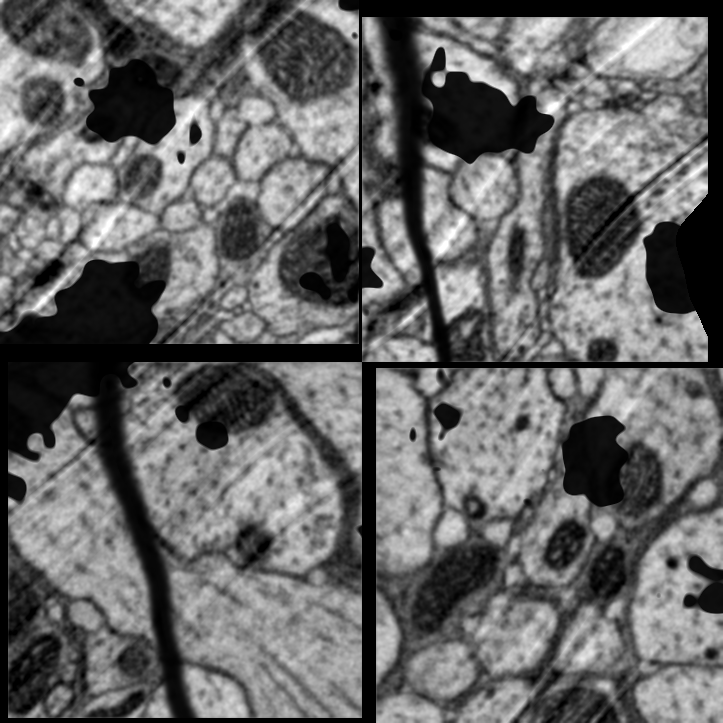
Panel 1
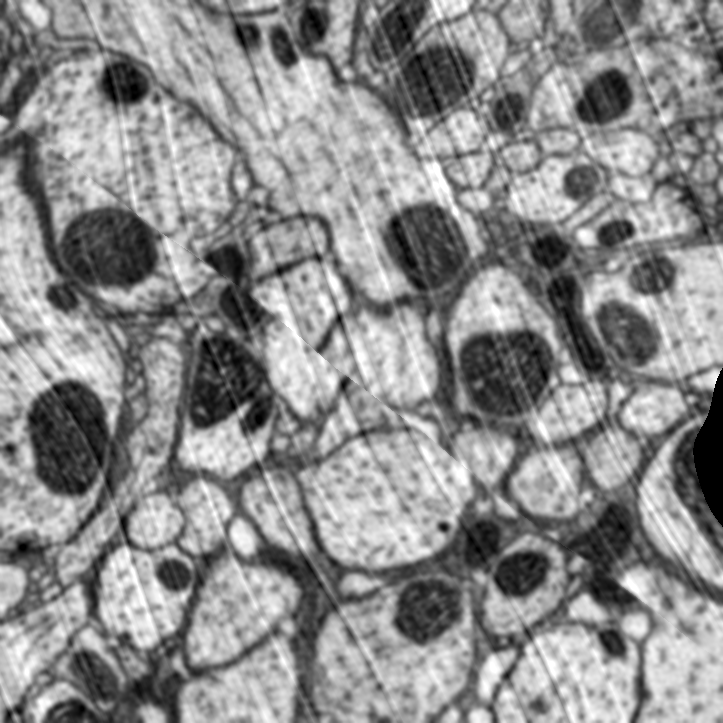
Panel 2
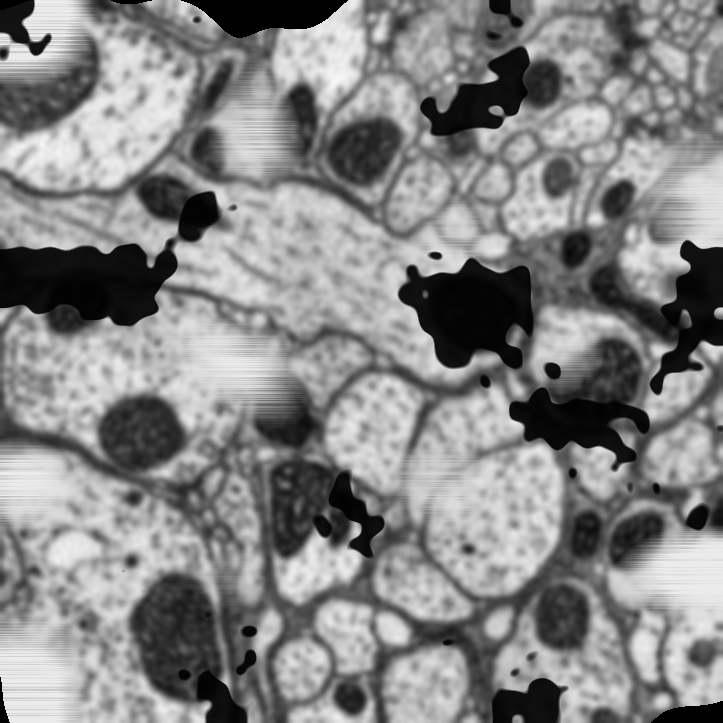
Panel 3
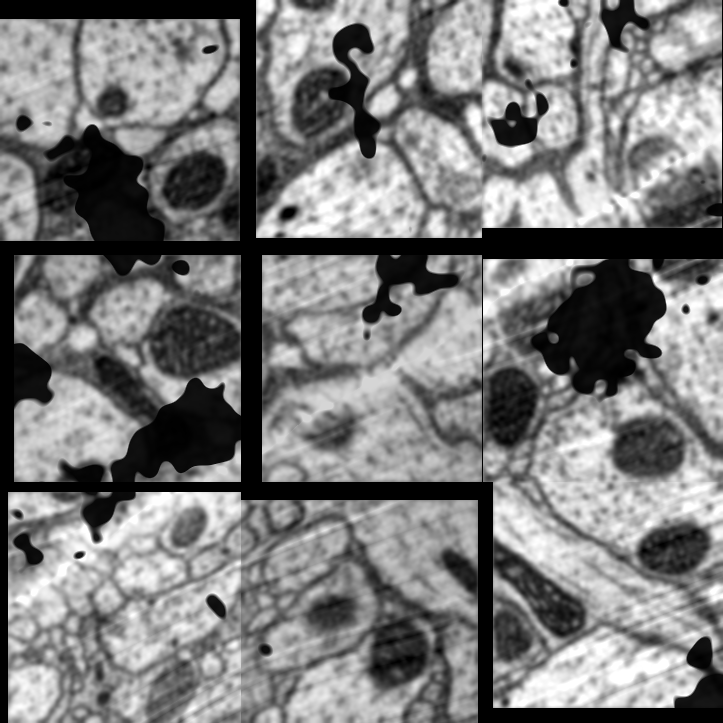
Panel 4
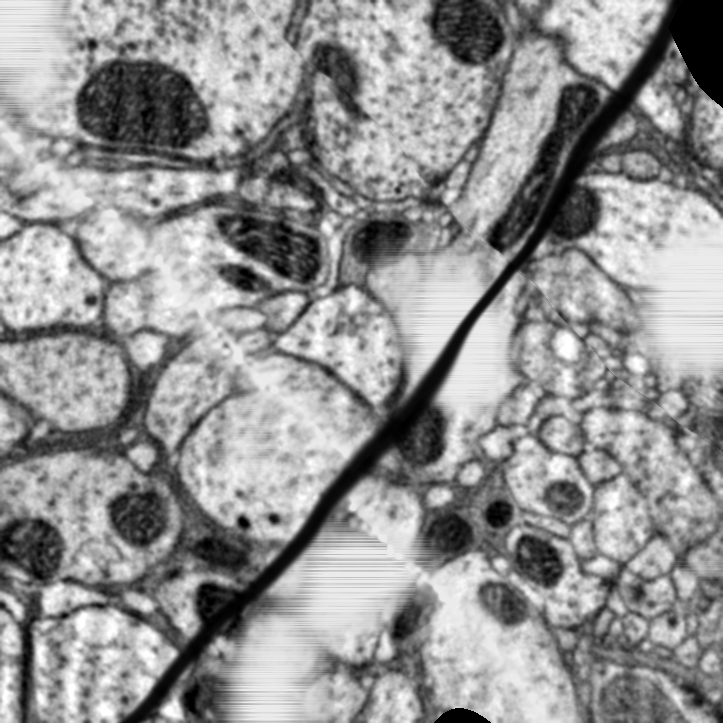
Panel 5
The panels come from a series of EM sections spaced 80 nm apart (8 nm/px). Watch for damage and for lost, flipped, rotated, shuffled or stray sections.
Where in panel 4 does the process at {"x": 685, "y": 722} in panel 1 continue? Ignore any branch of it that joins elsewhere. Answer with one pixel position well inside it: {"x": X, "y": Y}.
{"x": 354, "y": 337}

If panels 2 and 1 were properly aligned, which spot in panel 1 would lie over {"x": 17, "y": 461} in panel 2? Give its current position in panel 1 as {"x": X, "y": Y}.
{"x": 648, "y": 180}

